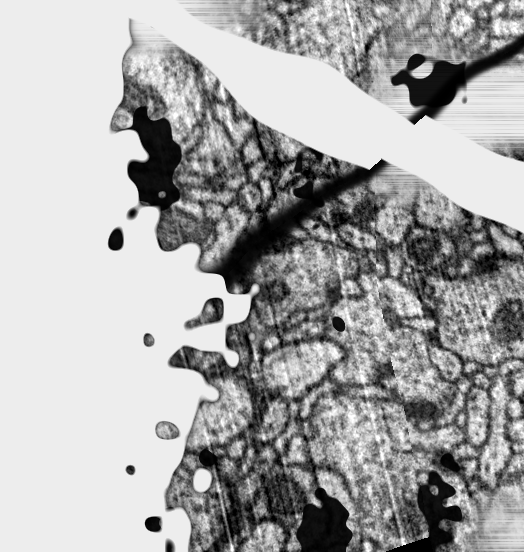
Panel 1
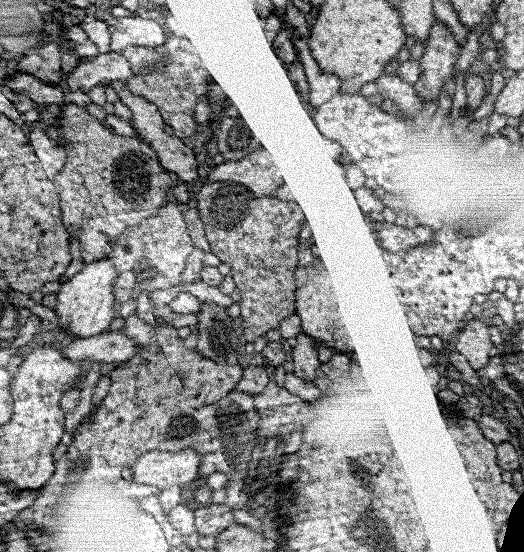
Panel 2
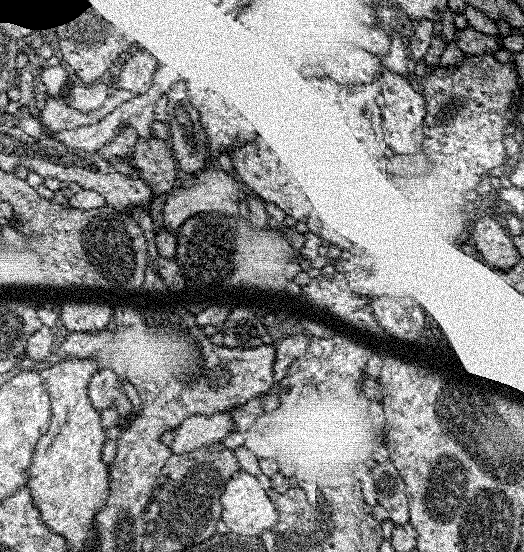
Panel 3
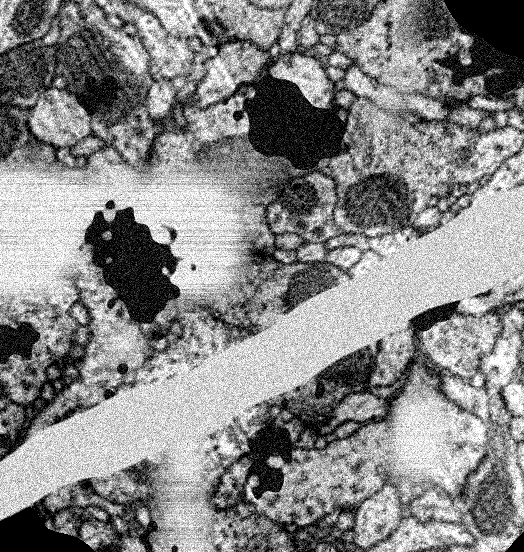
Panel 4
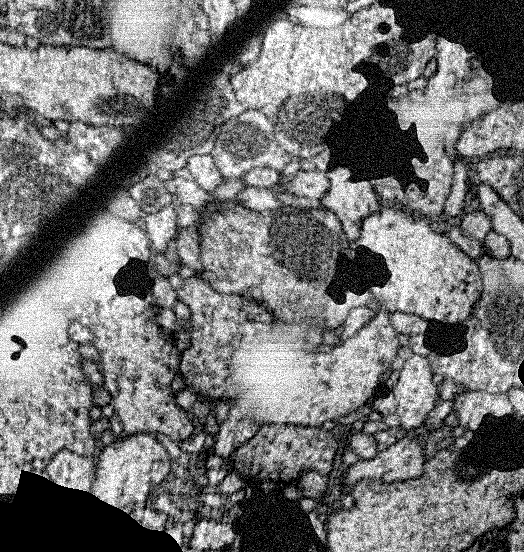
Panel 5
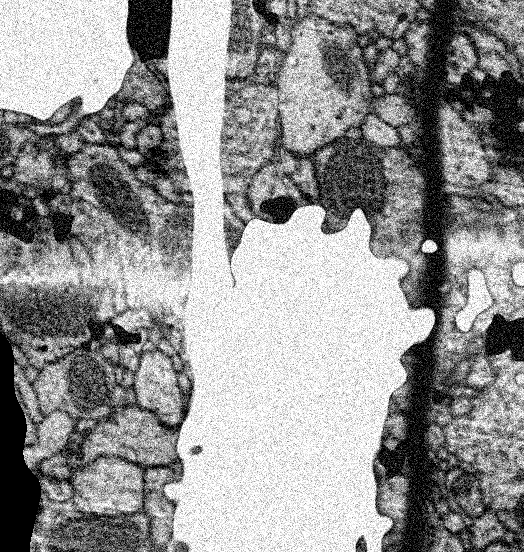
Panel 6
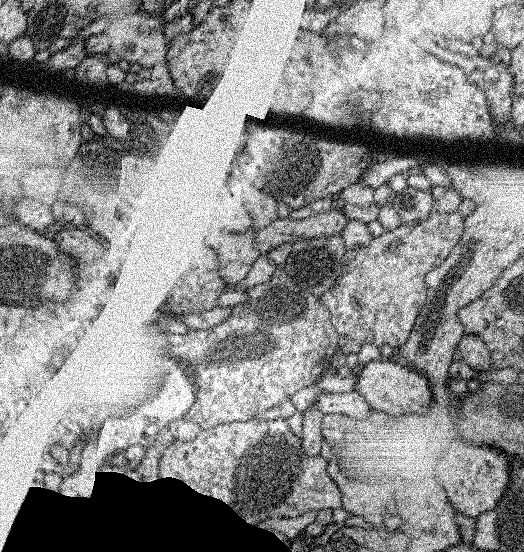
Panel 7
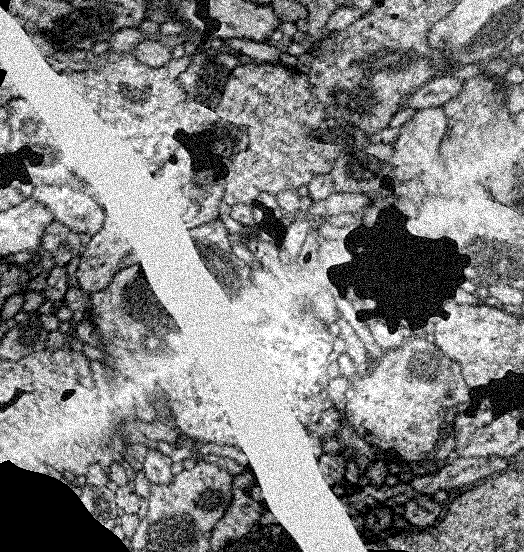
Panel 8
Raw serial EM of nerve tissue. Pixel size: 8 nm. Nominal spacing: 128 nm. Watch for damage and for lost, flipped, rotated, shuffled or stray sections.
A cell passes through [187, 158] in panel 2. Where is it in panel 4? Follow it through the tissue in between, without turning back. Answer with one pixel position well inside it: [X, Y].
[519, 179]

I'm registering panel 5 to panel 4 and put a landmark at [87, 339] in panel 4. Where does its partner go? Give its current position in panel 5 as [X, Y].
[111, 362]

